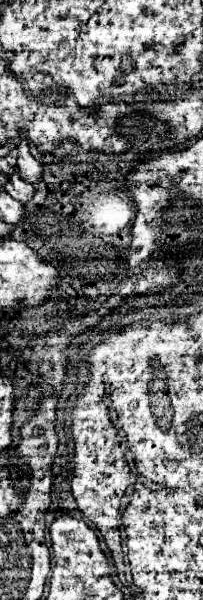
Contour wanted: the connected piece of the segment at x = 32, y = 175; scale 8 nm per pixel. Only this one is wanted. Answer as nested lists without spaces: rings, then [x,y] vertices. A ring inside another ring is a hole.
[[[20,154],[18,156],[18,174],[20,174],[20,178],[22,180],[26,180],[26,182],[30,182],[30,184],[34,184],[38,178],[40,178],[40,174],[38,174],[38,170],[40,170],[40,162],[36,160],[36,158],[32,158],[30,154]],[[38,168],[38,170],[36,170]]]

